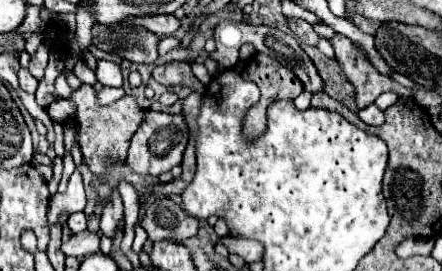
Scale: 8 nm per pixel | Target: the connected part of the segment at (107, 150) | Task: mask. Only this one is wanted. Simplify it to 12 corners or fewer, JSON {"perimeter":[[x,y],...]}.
{"perimeter":[[72,92],[80,148],[92,174],[126,160],[144,118],[132,96],[110,106]]}

